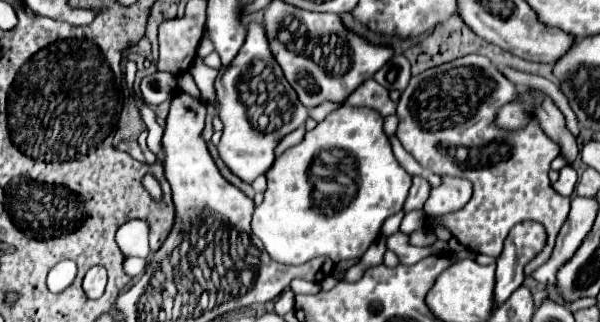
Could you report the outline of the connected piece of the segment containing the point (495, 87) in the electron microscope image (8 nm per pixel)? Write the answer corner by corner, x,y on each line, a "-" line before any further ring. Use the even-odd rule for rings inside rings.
475,53
459,57
411,77
397,103
397,139
423,169
437,175
465,177
473,183
471,201
461,211
439,217
441,225
445,223
459,243
471,251
499,257
503,239
515,223
531,219
545,225
547,245
525,267
525,275
531,275
551,257
559,229
569,215
569,197
557,195
549,183
549,163
559,155
559,145
535,121
519,133
495,127
495,111
513,101
515,95
515,85
487,57
-
459,149
467,149
467,153
479,149
479,159
455,159

